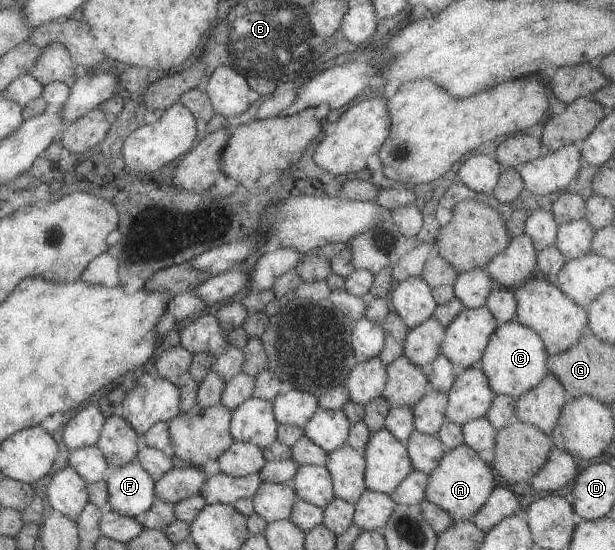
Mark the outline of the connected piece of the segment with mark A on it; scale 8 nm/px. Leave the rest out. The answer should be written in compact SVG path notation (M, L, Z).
M462 443L454 449L447 450L440 457L438 466L428 474L423 500L446 511L453 521L458 522L458 519L464 521L481 509L484 501L495 487L495 479L490 467L480 459L476 452Z

